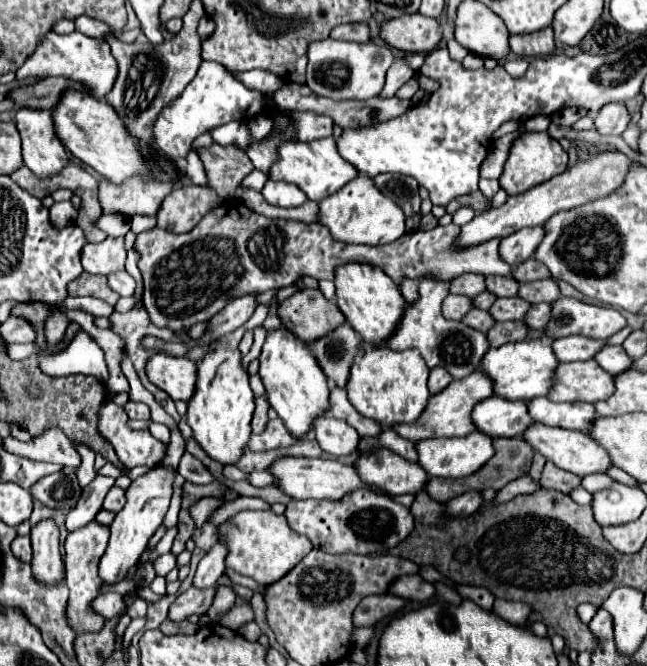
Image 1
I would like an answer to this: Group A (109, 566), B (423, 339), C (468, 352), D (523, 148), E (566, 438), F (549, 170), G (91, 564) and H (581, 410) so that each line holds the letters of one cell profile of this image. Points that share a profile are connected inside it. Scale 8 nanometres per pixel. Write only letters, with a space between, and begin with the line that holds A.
A
B C
D F
E
G
H

